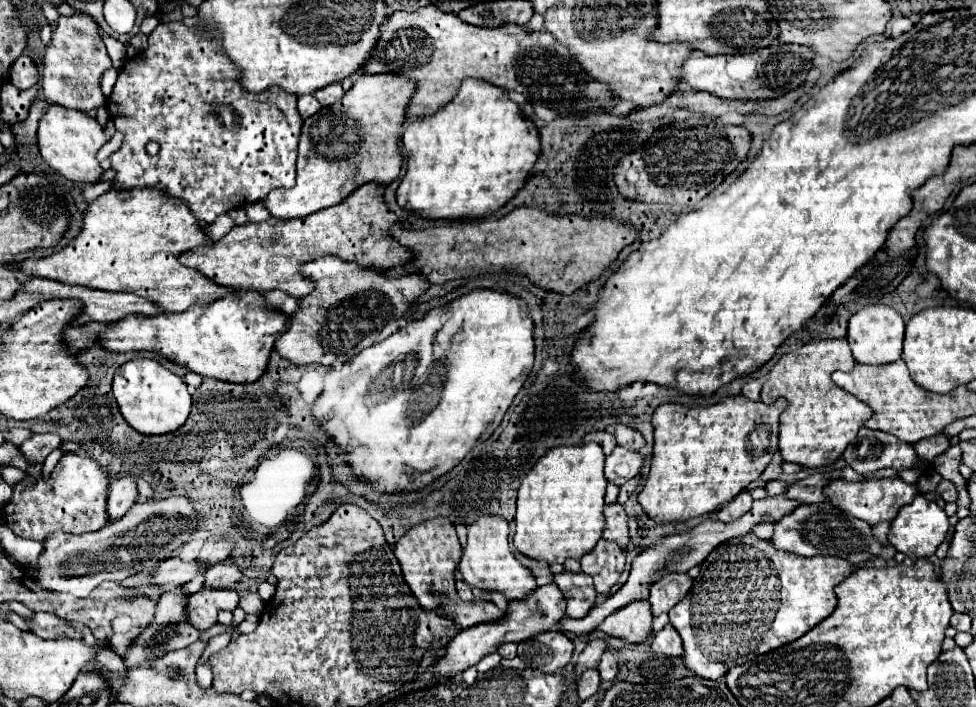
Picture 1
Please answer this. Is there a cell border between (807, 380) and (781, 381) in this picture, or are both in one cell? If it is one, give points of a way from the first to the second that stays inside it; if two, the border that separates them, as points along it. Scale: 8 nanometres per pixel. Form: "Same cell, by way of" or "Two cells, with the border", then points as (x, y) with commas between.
Same cell, by way of (794, 379)

